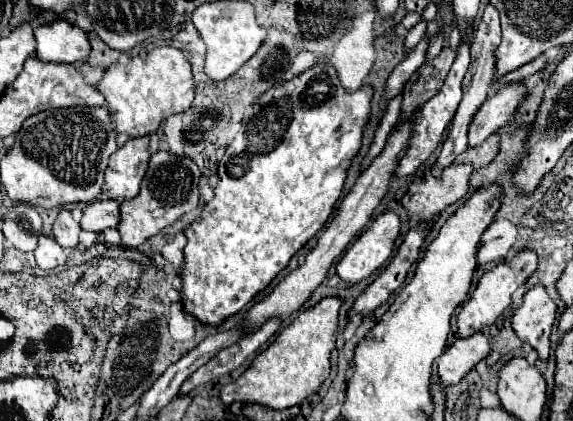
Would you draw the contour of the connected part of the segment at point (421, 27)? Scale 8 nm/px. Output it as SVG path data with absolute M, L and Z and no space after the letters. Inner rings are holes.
M419 21L413 29L409 29L409 33L407 33L407 37L405 37L405 47L407 47L409 51L423 39L425 27L427 27L427 23L425 23L425 21Z

